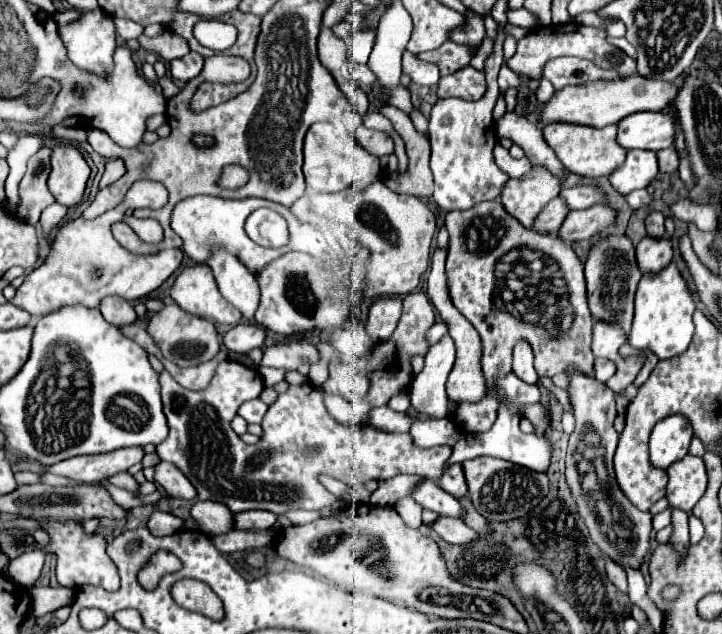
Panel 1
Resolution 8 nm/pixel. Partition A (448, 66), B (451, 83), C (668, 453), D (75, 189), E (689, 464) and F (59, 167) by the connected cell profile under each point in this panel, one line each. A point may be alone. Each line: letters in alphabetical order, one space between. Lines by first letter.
A
B
C
D F
E

